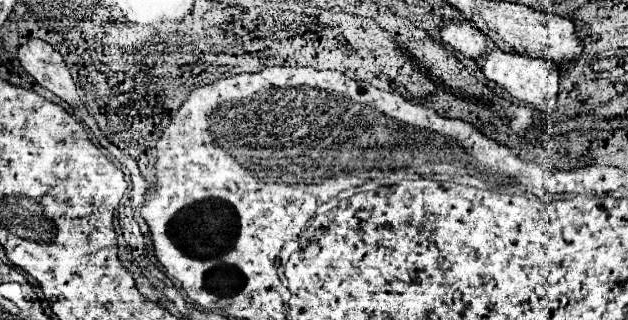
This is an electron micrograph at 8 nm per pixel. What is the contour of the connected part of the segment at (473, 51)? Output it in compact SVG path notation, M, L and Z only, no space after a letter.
M467 20L445 22L445 26L441 28L441 40L469 60L481 60L491 46L485 34L471 26Z

